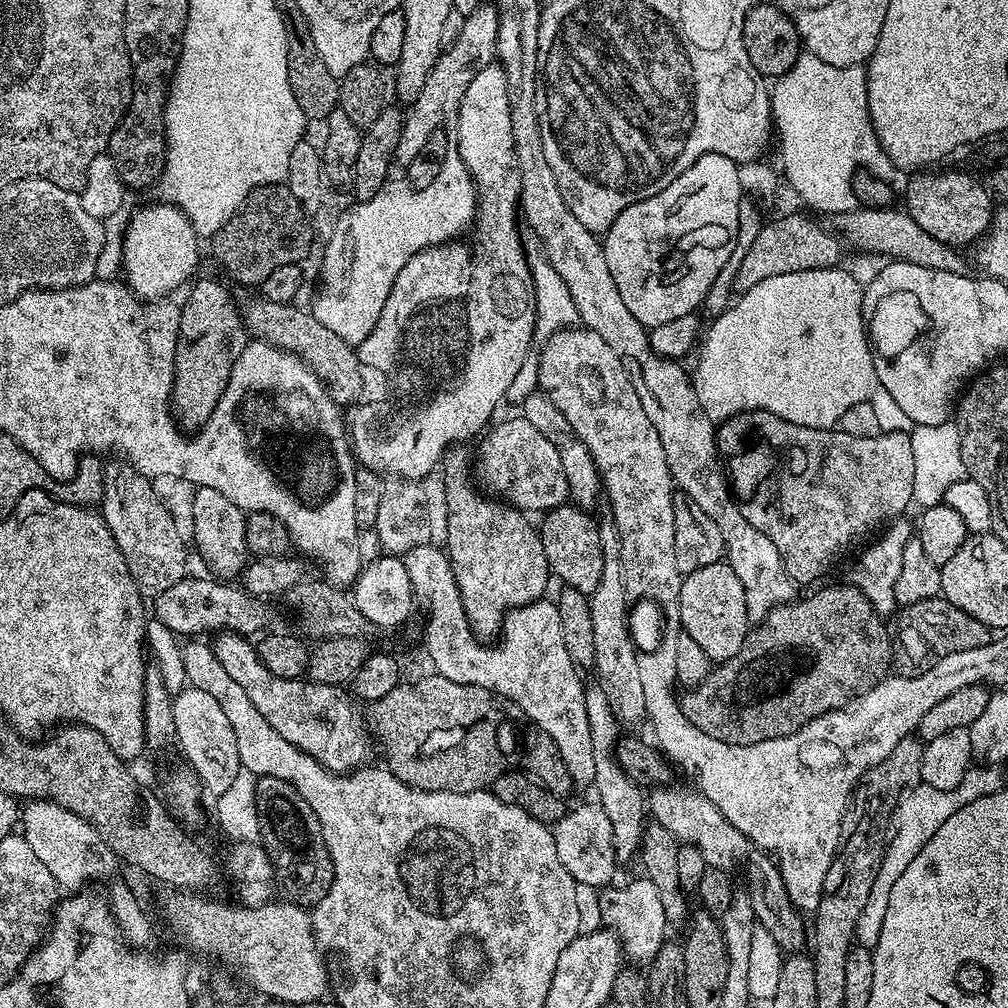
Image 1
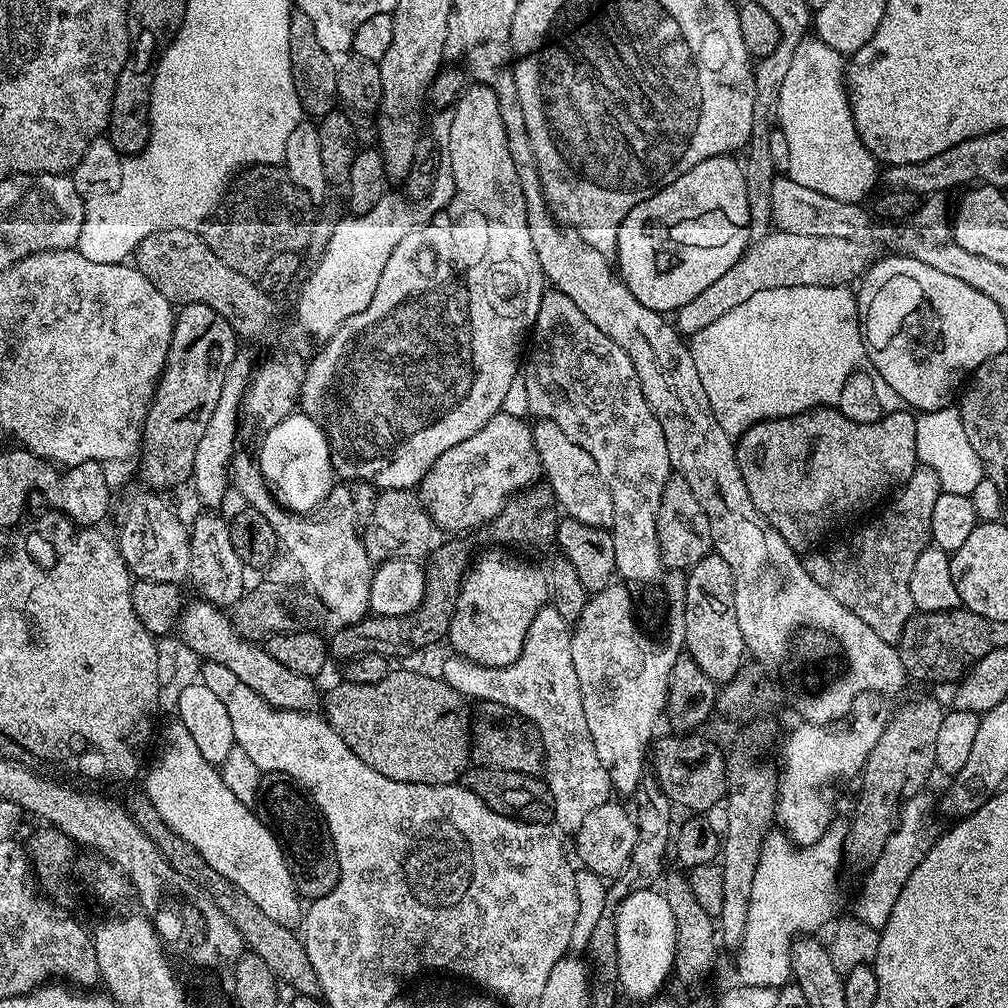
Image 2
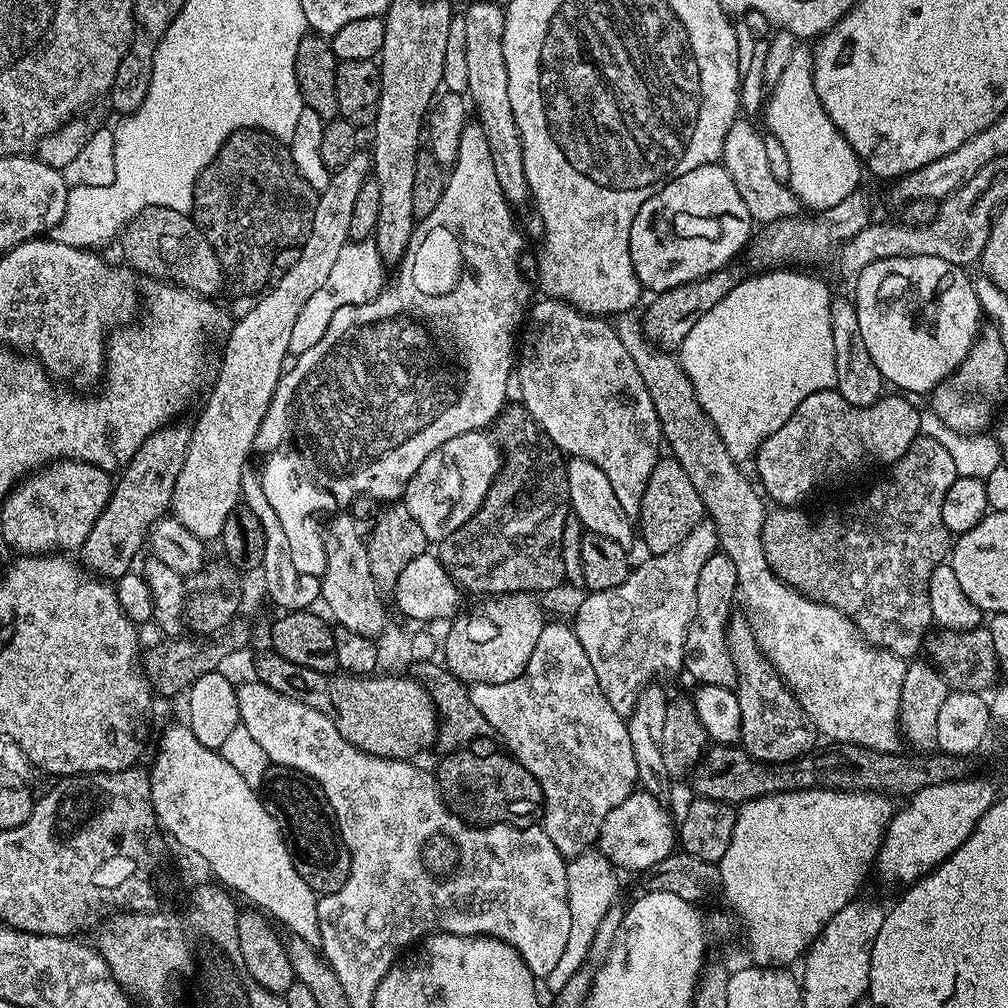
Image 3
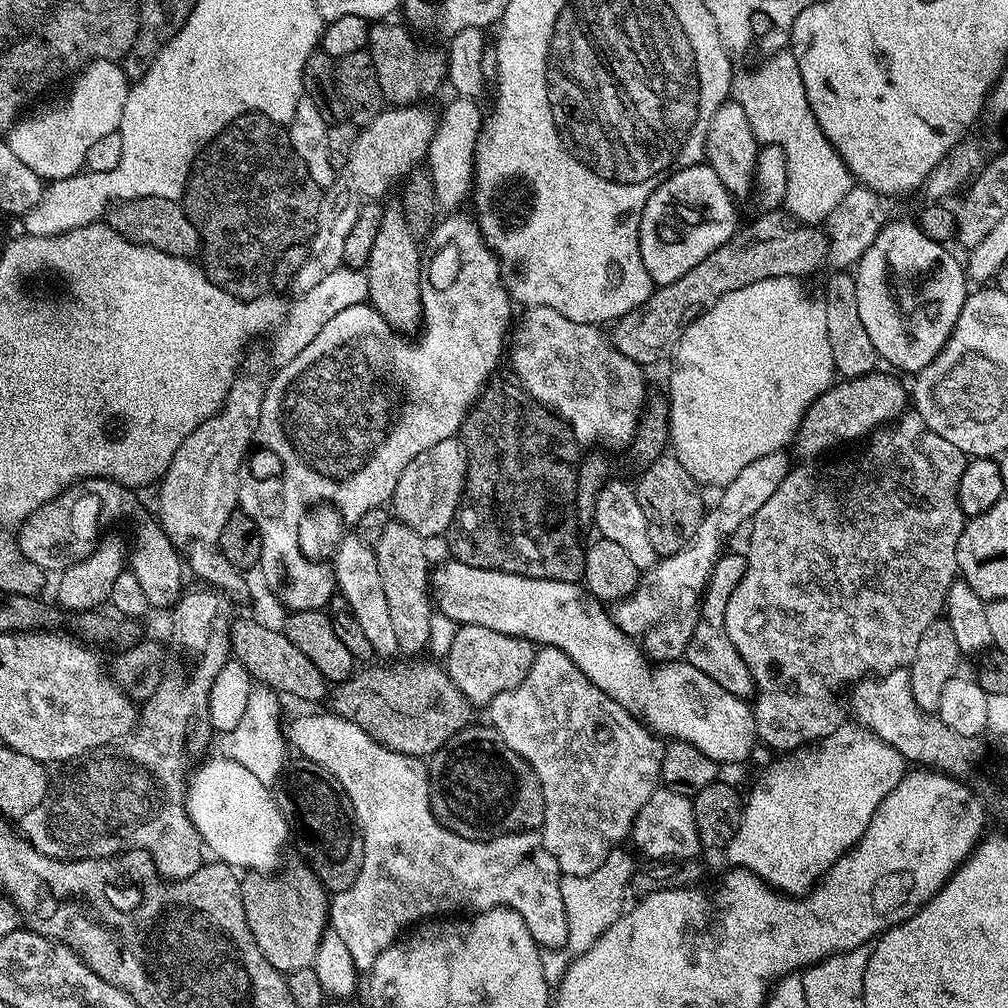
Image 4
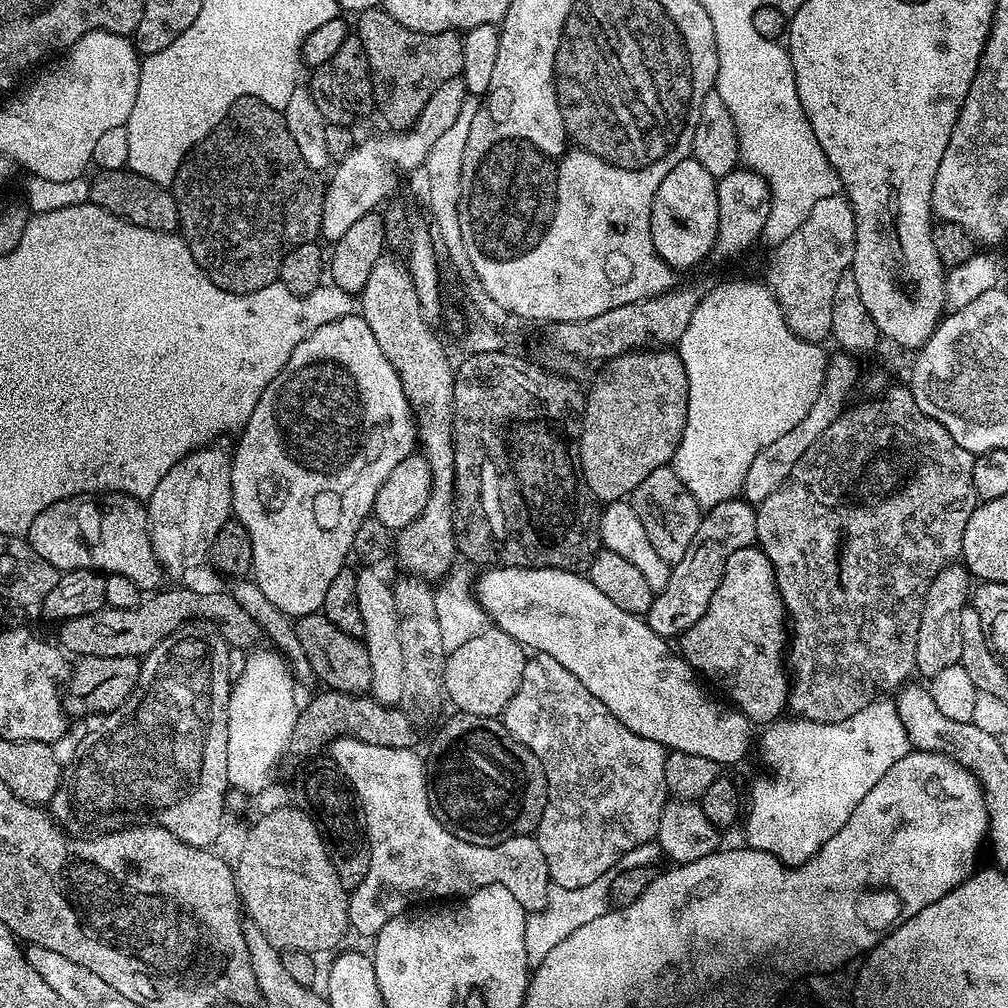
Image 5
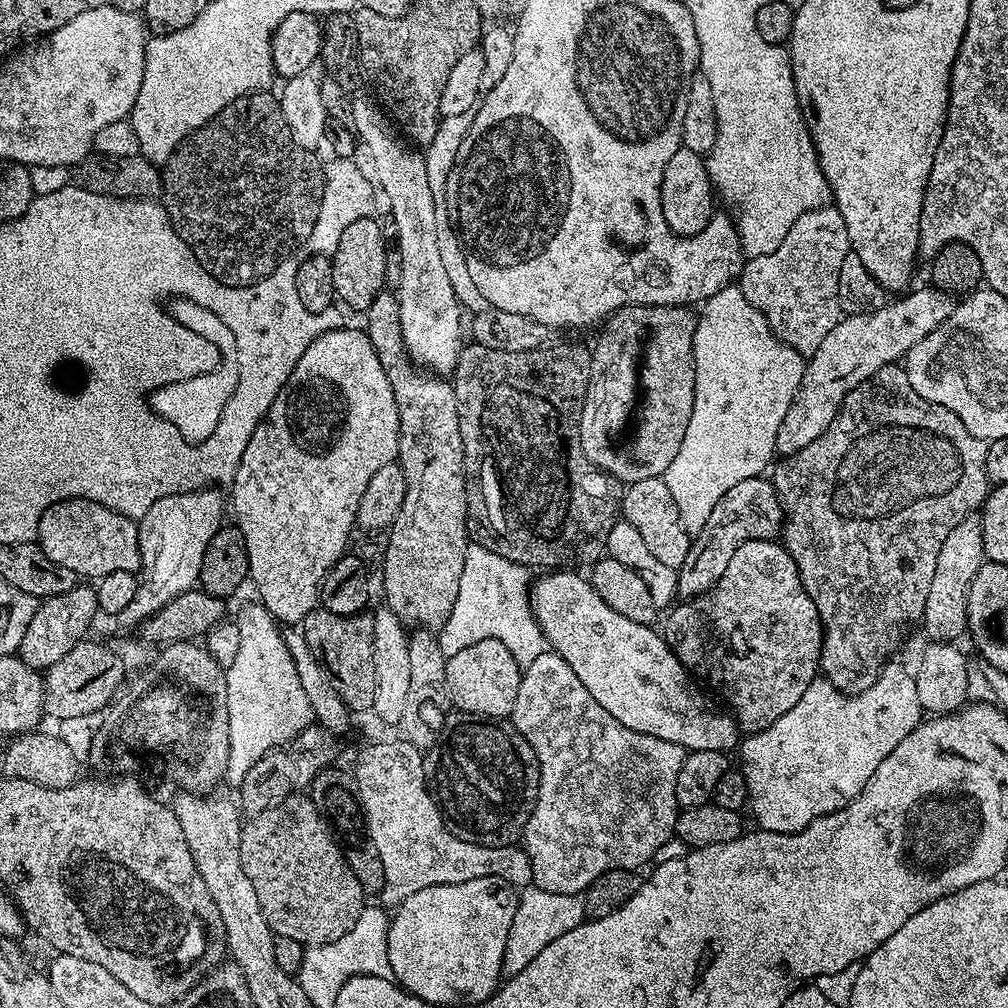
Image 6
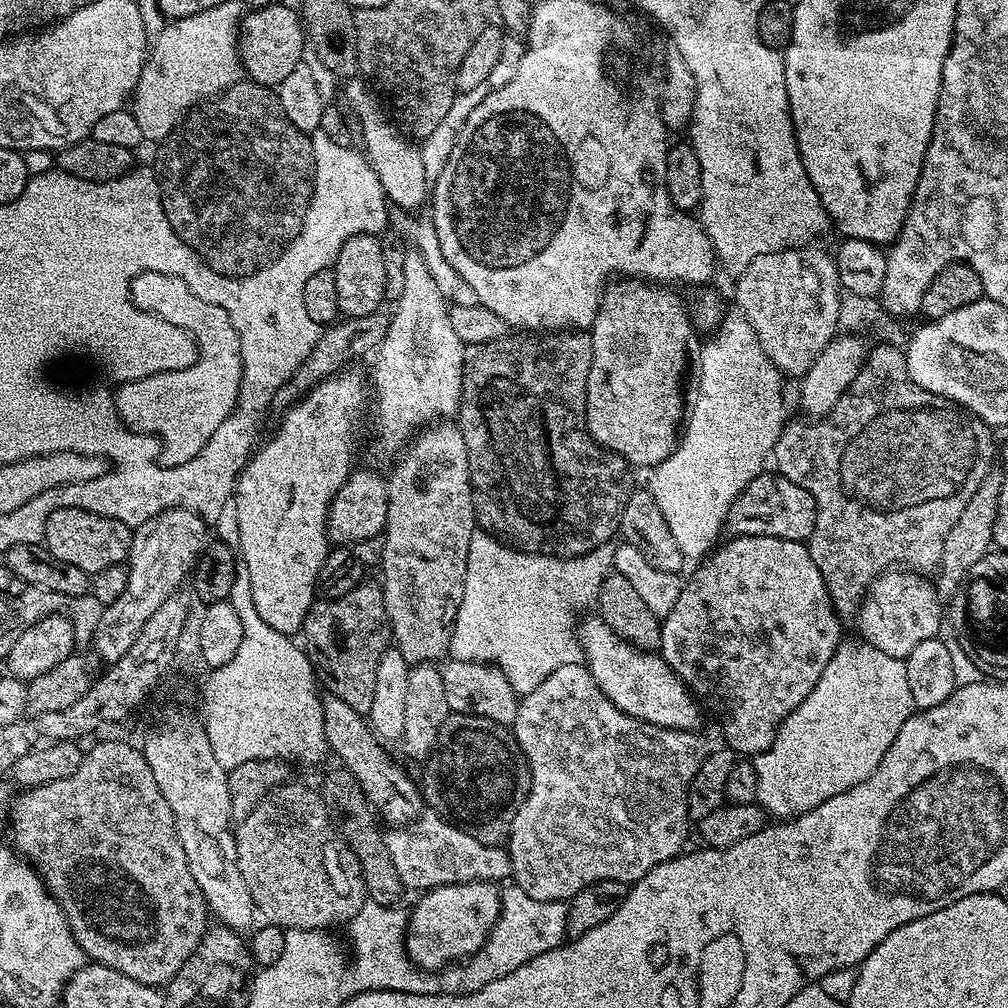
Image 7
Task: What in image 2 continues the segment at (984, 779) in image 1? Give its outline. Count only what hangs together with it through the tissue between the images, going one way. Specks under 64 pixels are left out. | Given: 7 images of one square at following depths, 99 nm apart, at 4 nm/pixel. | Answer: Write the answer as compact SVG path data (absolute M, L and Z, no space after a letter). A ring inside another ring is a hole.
M927 791L915 793L914 798L904 801L896 828L886 838L886 846L882 846L882 854L867 869L864 881L860 884L860 893L856 896L854 916L877 930L890 922L890 913L894 910L894 902L898 902L898 894L902 894L902 886L906 886L906 878L914 874L914 866L922 862L922 858L930 850L934 839L934 831L927 824L928 815L932 812L932 804L928 801Z

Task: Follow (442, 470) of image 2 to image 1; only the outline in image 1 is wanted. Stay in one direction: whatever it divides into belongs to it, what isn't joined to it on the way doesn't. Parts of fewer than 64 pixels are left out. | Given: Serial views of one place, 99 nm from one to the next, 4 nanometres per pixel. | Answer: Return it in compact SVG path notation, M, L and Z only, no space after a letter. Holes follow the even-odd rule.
M523 418L516 420L504 420L501 424L493 423L491 427L483 433L479 441L480 449L474 452L474 464L480 467L480 476L493 488L491 491L504 492L503 499L514 508L519 508L525 514L543 514L551 512L552 509L561 507L568 500L568 483L566 474L562 474L562 458L558 458L558 450L546 434L542 434L530 422Z

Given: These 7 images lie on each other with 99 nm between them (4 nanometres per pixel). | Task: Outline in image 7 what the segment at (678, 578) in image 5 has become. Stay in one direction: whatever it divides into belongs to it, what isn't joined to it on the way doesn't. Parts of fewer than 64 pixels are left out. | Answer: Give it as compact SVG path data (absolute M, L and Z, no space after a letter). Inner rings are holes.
M765 470L746 485L728 511L726 528L732 536L773 536L807 541L816 528L816 503L802 486L772 470Z

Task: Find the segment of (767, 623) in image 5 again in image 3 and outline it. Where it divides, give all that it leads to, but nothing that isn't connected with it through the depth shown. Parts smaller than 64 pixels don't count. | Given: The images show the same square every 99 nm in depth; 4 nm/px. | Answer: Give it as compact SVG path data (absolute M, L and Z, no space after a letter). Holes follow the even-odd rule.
M717 550L706 562L706 566L702 566L702 570L698 574L696 609L684 643L683 671L689 672L696 679L697 685L709 684L710 686L735 689L736 671L734 670L734 658L730 654L726 639L724 596L735 597L736 595L734 562L730 562L730 558L725 552Z

